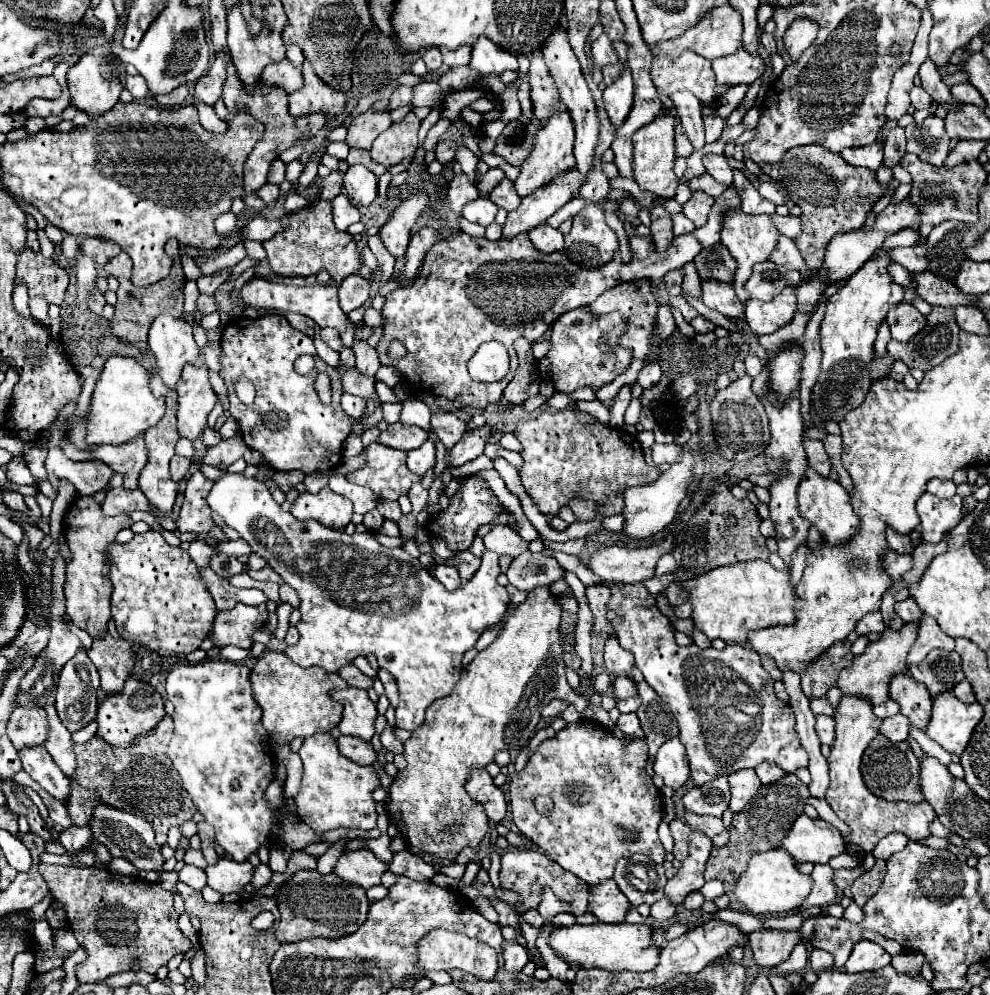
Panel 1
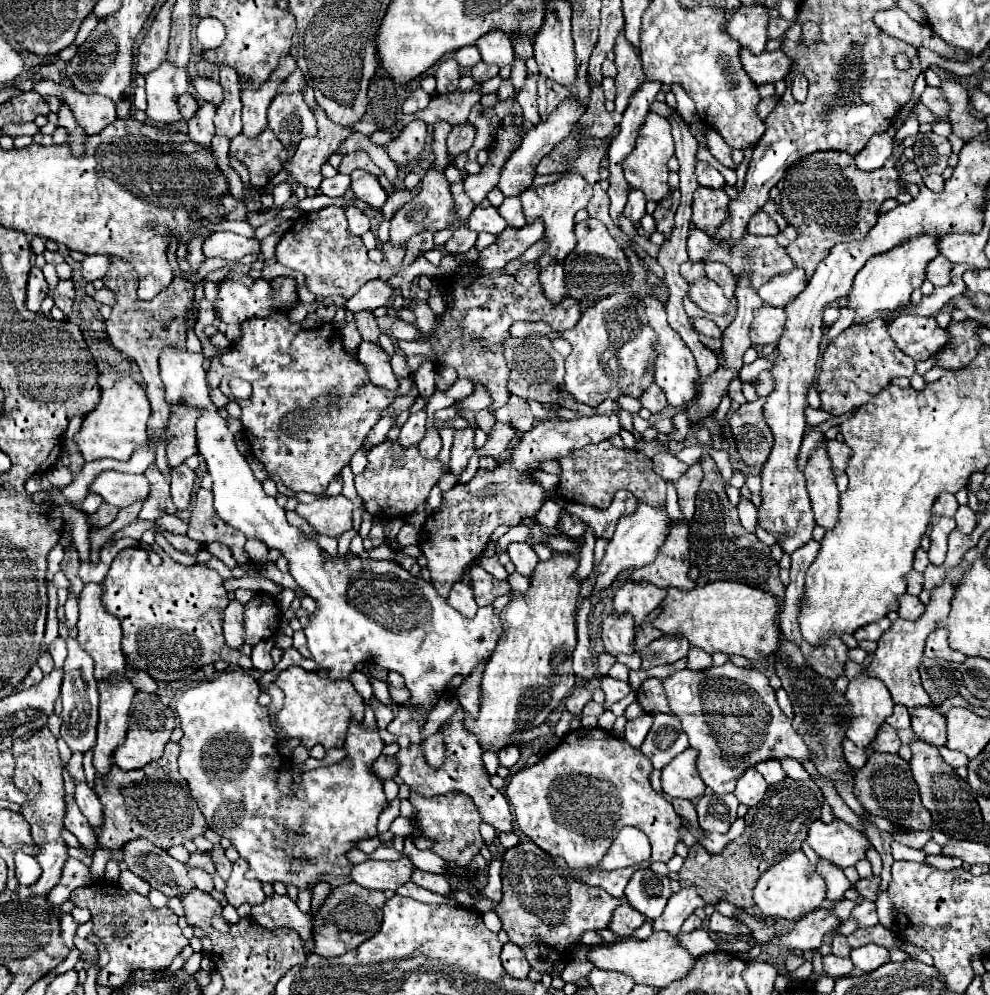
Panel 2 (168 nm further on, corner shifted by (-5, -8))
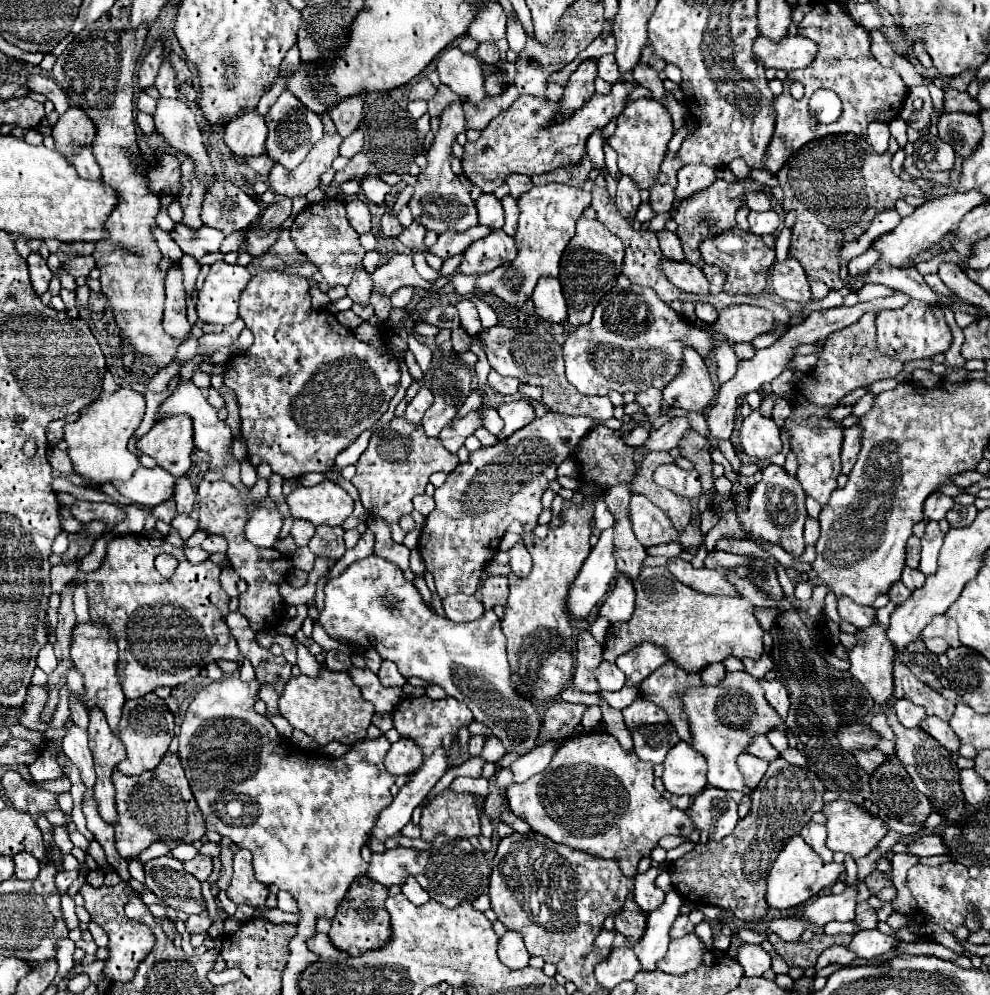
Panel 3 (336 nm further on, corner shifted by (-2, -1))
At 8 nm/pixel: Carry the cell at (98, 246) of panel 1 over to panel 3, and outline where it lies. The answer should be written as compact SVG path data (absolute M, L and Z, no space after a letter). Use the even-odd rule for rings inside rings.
M91 255L73 257L73 259L69 259L69 261L63 263L63 269L65 269L67 273L71 273L75 279L77 279L77 277L87 277L93 267L95 267L95 259L93 259Z

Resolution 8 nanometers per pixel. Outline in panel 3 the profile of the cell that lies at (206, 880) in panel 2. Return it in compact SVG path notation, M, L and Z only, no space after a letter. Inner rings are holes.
M197 855L195 859L185 863L185 871L195 875L199 881L205 881L213 871L213 859L205 857L205 855Z

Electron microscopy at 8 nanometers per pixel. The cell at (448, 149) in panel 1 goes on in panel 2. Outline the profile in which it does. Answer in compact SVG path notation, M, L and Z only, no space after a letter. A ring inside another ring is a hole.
M466 122L464 126L454 126L452 132L448 134L448 154L452 156L452 160L462 154L462 152L468 152L472 142L474 142L474 126L470 122Z

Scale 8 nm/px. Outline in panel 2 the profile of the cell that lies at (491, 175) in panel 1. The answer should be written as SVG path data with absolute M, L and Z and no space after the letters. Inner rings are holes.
M564 100L562 104L558 104L558 108L540 124L536 124L534 128L530 128L526 132L526 136L522 138L522 144L520 148L508 158L508 162L504 164L502 168L502 174L500 174L500 182L498 182L498 188L502 190L504 196L518 196L522 190L526 190L530 184L532 184L532 178L534 178L534 166L540 162L542 156L546 156L560 140L564 140L572 126L578 122L578 118L584 114L584 104L578 104L576 100Z

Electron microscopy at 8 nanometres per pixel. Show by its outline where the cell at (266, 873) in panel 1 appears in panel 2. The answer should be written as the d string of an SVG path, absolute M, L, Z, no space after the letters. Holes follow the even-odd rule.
M272 894L266 896L262 904L252 906L252 918L266 928L278 928L278 926L290 926L294 928L302 940L310 940L312 930L312 918L296 906L296 902L288 894Z

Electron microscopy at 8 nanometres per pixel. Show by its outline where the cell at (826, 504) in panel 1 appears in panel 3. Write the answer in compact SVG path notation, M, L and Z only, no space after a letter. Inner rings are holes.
M865 313L857 323L841 329L839 333L829 335L823 351L819 353L817 365L805 375L799 391L793 395L793 413L785 419L781 431L791 439L791 451L797 455L799 469L797 479L803 491L813 497L819 505L827 505L831 493L837 489L837 477L841 473L841 441L843 429L837 421L829 417L829 411L835 409L845 395L857 387L867 387L875 381L897 377L903 369L903 363L891 357L883 357L877 351L875 339L875 313Z

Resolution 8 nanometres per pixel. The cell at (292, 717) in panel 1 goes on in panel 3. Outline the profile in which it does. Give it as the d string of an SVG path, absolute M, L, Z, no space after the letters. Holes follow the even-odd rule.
M321 671L317 679L307 675L291 677L279 699L279 711L295 729L307 733L319 745L327 745L331 741L351 745L365 739L367 727L371 725L371 717L375 713L373 705L363 699L353 679L347 673L335 671Z

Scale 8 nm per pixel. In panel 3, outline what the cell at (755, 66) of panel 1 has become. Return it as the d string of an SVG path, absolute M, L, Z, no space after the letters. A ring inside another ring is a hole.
M799 35L785 37L779 43L769 41L767 37L757 37L753 53L759 57L765 69L773 67L793 71L809 67L813 63L813 57L817 55L817 43Z

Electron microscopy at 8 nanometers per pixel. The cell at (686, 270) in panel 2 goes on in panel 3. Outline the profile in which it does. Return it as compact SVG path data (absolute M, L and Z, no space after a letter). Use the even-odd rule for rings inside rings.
M663 229L663 231L657 233L657 239L659 239L659 247L661 247L665 257L669 257L669 259L685 259L683 249L681 249L681 241L675 237L675 233Z

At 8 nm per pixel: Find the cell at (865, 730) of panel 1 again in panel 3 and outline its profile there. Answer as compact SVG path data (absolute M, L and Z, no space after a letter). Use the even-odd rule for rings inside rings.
M873 621L869 629L857 631L855 637L857 645L849 651L849 673L861 681L875 703L885 703L893 693L893 643L879 621Z

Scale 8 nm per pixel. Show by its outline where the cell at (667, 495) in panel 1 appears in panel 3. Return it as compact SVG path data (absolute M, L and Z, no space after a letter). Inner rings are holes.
M605 529L569 589L567 613L573 619L587 617L597 601L601 601L603 595L609 591L615 573L617 569L613 555L613 529Z

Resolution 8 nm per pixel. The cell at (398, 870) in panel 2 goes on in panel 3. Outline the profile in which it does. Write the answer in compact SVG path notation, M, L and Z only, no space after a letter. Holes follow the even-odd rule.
M437 835L435 841L431 841L431 847L425 851L395 847L391 851L385 851L383 855L375 853L369 863L367 875L385 887L403 885L407 881L407 877L415 877L417 883L425 891L429 891L431 899L453 909L461 901L473 903L479 895L483 895L487 891L491 869L485 859L485 853L475 849L469 843L469 839L449 839L445 835Z

